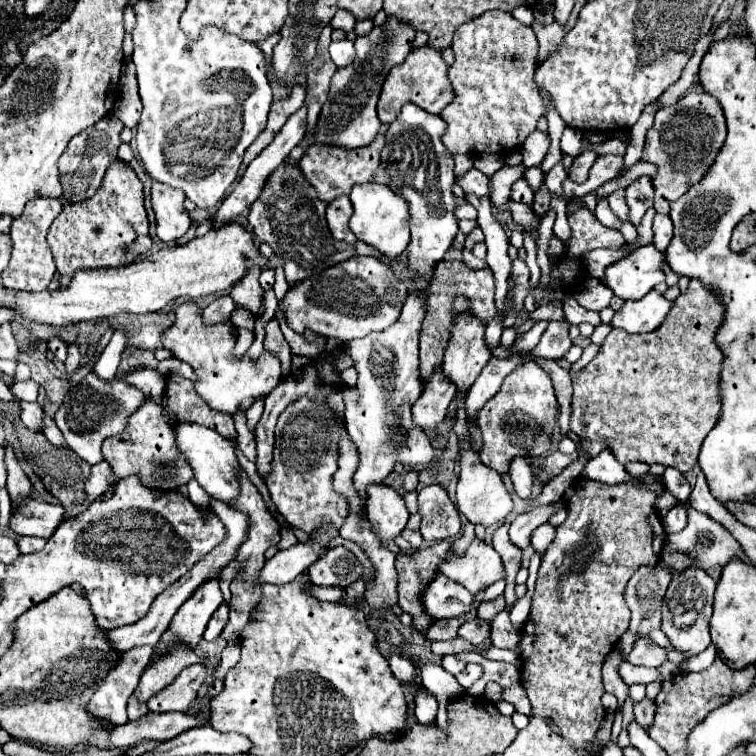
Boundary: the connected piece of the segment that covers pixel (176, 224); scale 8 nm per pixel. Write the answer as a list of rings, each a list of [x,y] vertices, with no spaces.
[[[152,183],[152,209],[156,213],[156,235],[170,243],[180,239],[192,225],[188,211],[184,209],[186,195],[164,183]]]

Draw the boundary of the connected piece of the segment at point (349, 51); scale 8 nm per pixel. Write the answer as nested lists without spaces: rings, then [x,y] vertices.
[[[342,39],[342,41],[332,41],[330,43],[330,57],[336,67],[346,67],[356,59],[354,51],[354,41]]]

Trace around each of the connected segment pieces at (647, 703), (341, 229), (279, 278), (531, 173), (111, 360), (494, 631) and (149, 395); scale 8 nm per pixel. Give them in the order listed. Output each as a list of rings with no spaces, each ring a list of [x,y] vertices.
[[[644,699],[644,701],[640,701],[638,705],[634,705],[634,715],[636,715],[636,723],[638,725],[642,725],[642,729],[644,731],[648,731],[648,725],[652,725],[652,721],[654,721],[654,711],[656,711],[656,707],[654,707],[654,701],[652,699]]]
[[[348,195],[336,197],[336,199],[330,201],[328,207],[326,207],[326,221],[328,221],[330,233],[332,233],[336,239],[354,245],[354,243],[358,243],[358,237],[348,229],[348,219],[350,219],[350,215],[352,215],[352,203],[350,203],[350,197],[348,197]]]
[[[277,267],[275,269],[275,274],[276,274],[276,278],[275,278],[275,284],[273,286],[273,290],[275,292],[277,300],[281,301],[287,293],[289,289],[289,285],[285,279],[285,273],[282,267]]]
[[[536,166],[527,169],[524,172],[524,178],[528,181],[533,191],[536,192],[545,179],[545,176],[542,173],[541,167]]]
[[[122,329],[122,331],[114,331],[112,335],[112,341],[108,343],[108,347],[104,349],[104,353],[100,355],[98,363],[94,365],[94,373],[106,381],[114,379],[116,375],[116,369],[120,365],[120,355],[124,353],[126,345],[128,345],[128,331]]]
[[[502,611],[494,617],[492,621],[492,629],[490,629],[490,637],[496,641],[498,647],[502,649],[514,649],[520,641],[520,631],[512,627],[510,619],[508,619],[508,611]]]
[[[136,367],[122,375],[122,379],[138,387],[148,401],[164,401],[164,375],[150,367]]]

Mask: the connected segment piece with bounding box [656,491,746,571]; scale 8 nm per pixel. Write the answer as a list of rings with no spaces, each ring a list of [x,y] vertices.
[[[666,491],[664,497],[660,497],[660,499],[656,501],[656,508],[658,510],[669,510],[671,507],[677,505],[684,505],[684,507],[686,507],[688,525],[686,525],[680,533],[668,535],[666,545],[664,545],[664,551],[666,551],[666,549],[670,549],[670,551],[682,551],[682,553],[684,553],[684,551],[690,551],[690,553],[696,555],[696,563],[694,563],[692,567],[698,567],[698,569],[704,569],[704,571],[708,571],[708,569],[720,569],[720,567],[724,567],[732,557],[746,559],[744,551],[740,549],[740,543],[728,533],[728,529],[724,529],[724,525],[716,525],[716,521],[712,521],[712,517],[704,517],[704,513],[696,513],[696,509],[692,509],[692,507],[688,505],[688,501],[686,501],[686,503],[678,501],[670,491]]]

